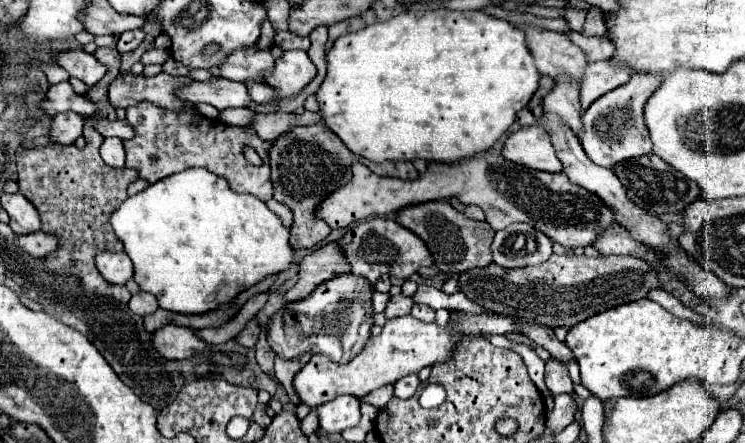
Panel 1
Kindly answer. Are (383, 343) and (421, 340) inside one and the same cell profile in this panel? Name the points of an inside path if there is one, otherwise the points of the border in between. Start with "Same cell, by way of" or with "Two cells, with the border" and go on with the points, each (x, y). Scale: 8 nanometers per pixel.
Same cell, by way of (404, 341)

